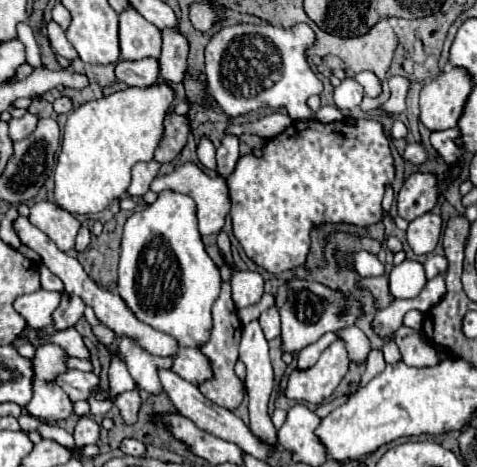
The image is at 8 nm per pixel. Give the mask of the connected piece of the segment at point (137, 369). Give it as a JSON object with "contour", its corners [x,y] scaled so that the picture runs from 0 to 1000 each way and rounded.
{"contour":[[[268,724],[252,728],[252,754],[264,767],[264,784],[268,784],[273,805],[281,809],[281,818],[294,831],[302,831],[302,835],[310,835],[319,844],[340,839],[340,827],[335,827],[335,814],[331,814],[331,792],[335,788],[356,788],[361,771],[319,762],[319,758],[302,754],[294,741],[285,741]]]}

